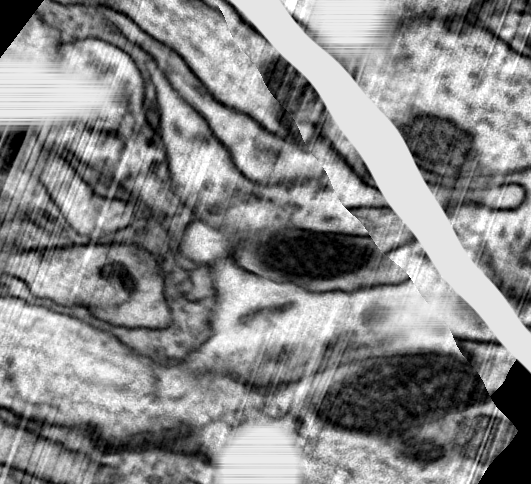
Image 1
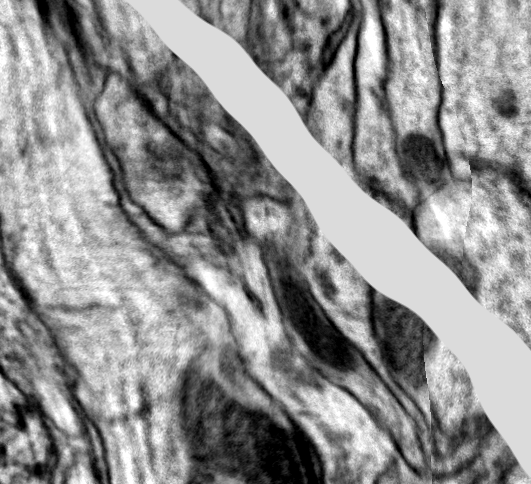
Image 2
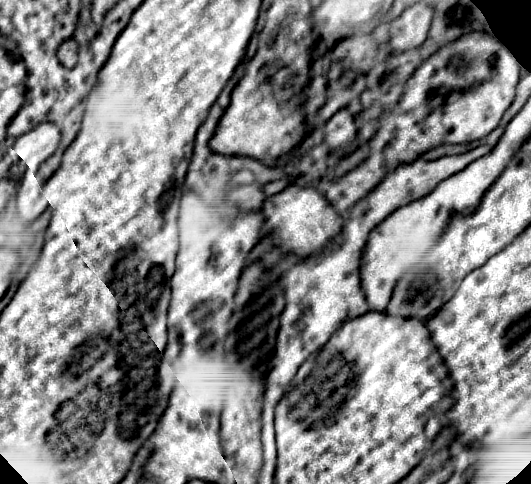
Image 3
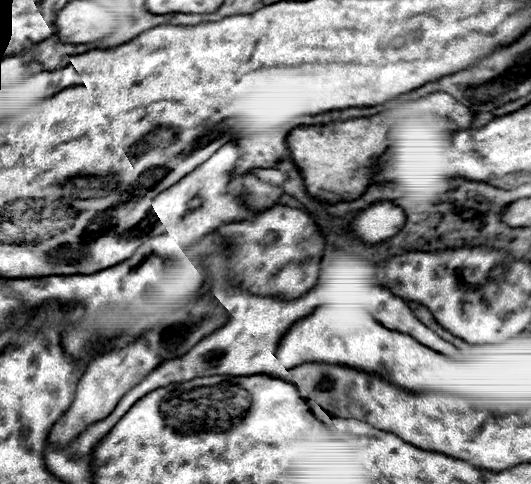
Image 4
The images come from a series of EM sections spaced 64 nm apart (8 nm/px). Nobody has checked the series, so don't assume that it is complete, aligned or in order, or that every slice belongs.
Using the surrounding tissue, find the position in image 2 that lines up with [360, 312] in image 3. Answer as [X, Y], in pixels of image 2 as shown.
[410, 208]

